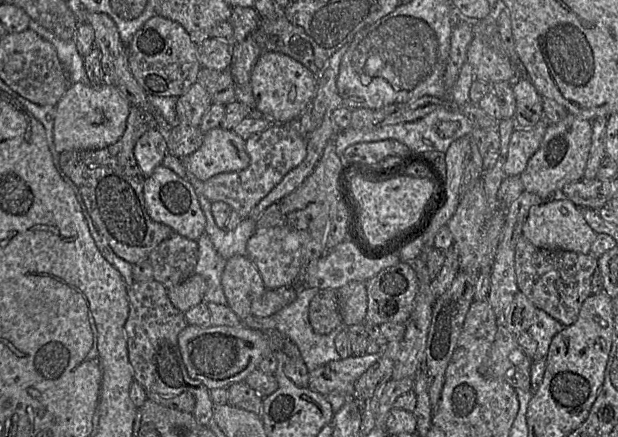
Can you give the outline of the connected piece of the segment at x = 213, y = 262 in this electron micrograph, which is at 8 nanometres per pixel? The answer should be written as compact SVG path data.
M206 234L200 236L196 241L198 243L199 258L195 273L200 274L206 281L203 302L227 305L221 283L227 260L218 254Z

